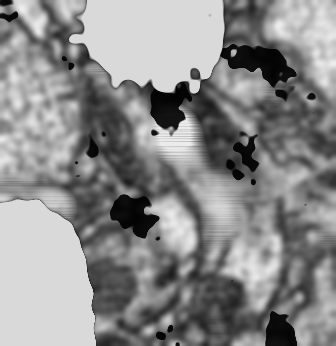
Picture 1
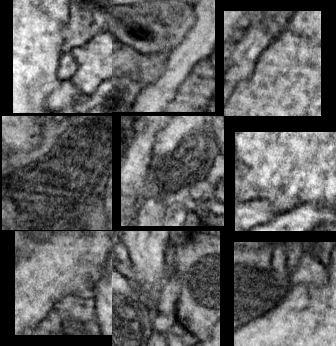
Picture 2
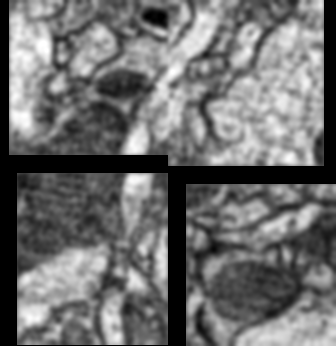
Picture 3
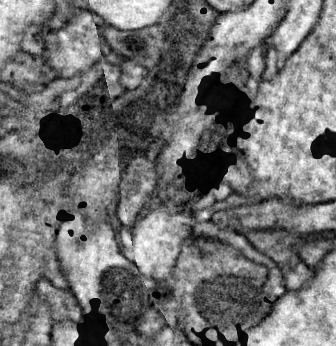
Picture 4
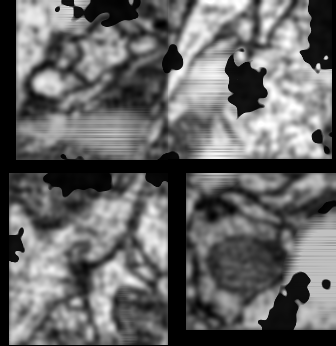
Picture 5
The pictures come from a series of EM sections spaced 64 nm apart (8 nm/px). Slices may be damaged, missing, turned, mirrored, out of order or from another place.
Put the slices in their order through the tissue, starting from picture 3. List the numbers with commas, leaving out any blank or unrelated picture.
3, 2, 5, 4, 1

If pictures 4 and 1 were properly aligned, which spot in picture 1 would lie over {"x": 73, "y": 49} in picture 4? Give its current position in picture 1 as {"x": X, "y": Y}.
{"x": 243, "y": 79}

